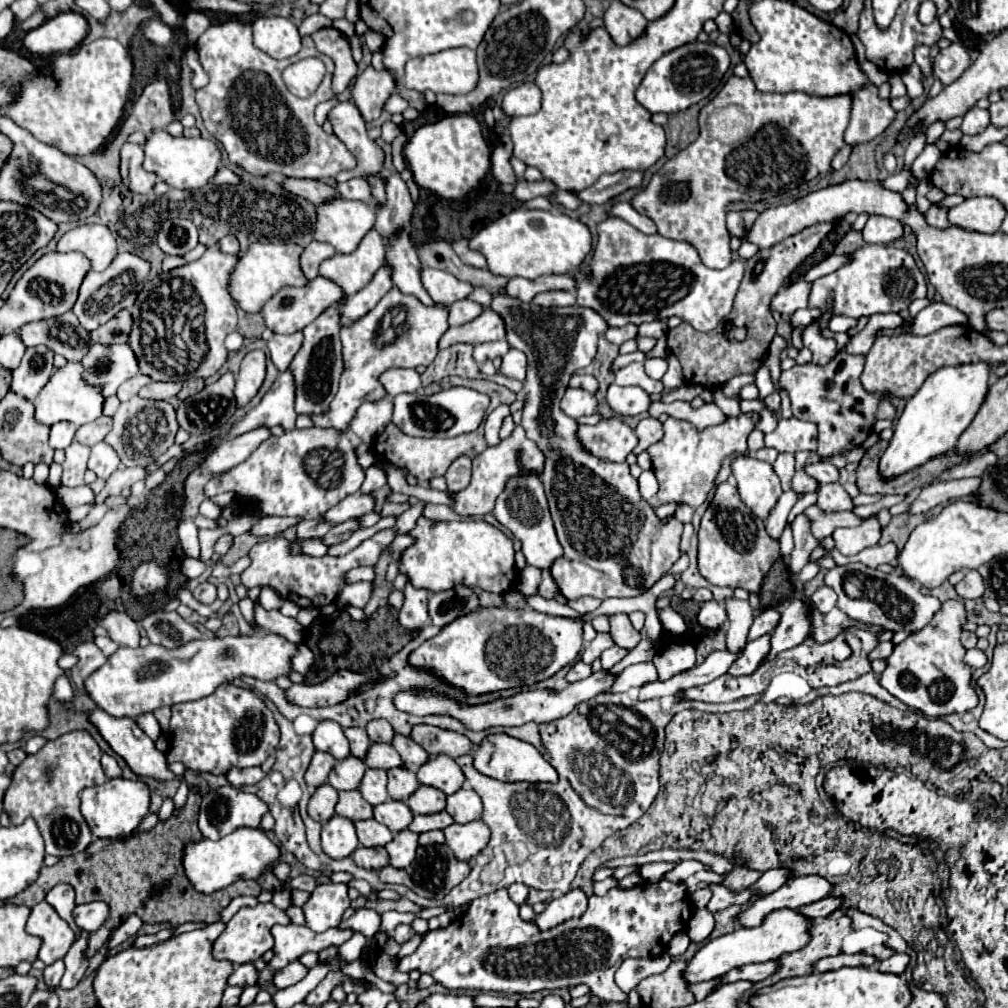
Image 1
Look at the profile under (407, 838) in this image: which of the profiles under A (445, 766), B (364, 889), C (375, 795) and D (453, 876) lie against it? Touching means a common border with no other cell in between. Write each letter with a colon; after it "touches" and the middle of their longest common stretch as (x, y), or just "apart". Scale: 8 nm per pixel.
A: apart
B: apart
C: apart
D: touches (409, 864)

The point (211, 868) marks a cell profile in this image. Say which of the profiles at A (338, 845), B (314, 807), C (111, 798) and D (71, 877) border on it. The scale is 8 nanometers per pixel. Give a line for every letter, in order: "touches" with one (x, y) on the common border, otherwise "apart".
A: apart
B: apart
C: apart
D: touches (186, 876)

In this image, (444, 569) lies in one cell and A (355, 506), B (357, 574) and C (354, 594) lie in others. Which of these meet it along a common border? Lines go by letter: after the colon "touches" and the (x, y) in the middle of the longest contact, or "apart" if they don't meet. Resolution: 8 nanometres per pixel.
A: apart
B: apart
C: apart

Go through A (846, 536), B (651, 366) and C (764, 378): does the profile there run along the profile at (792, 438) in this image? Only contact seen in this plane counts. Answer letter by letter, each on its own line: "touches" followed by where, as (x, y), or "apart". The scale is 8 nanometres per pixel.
A: apart
B: apart
C: apart

